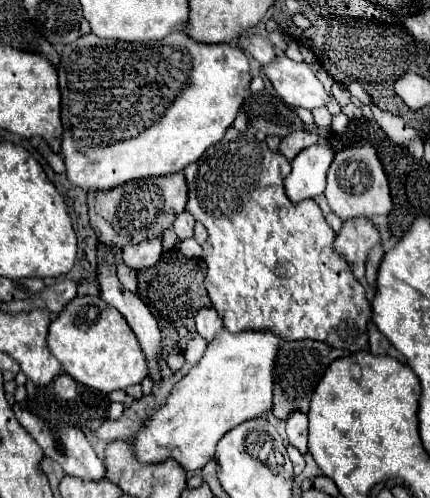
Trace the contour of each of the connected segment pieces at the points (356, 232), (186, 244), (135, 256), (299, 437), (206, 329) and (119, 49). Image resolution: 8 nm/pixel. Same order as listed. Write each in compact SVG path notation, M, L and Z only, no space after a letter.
M350 218L342 222L342 228L334 238L334 250L348 260L356 280L364 280L366 256L378 242L380 234L368 218Z
M194 238L186 239L178 244L178 251L187 258L201 258L202 247Z
M162 234L156 238L142 240L140 244L124 246L124 262L134 270L154 266L158 262L160 254L162 254Z
M290 414L286 418L286 434L288 442L298 448L302 454L308 452L308 418L306 414Z
M200 308L196 314L196 330L210 342L218 330L222 330L222 318L214 308Z
M174 32L158 42L146 42L146 44L108 40L108 38L98 38L96 34L80 36L76 42L64 46L64 52L58 64L58 78L60 78L60 92L62 92L62 124L64 124L62 156L66 162L66 174L72 184L84 190L108 190L110 186L118 186L122 182L130 182L136 178L148 178L148 176L184 170L188 164L196 162L212 144L222 140L224 132L236 120L236 114L240 112L240 106L244 104L250 92L250 80L252 80L248 56L236 44L202 44L184 32Z

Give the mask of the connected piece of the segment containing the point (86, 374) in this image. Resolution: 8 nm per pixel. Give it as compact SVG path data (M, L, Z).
M76 296L50 324L48 348L76 382L100 392L124 390L148 376L146 356L136 334L118 310L94 296Z

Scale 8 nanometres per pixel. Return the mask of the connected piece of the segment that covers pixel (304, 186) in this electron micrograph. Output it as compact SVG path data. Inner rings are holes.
M320 138L314 146L304 148L292 160L292 172L284 180L284 188L294 204L306 198L316 198L324 192L326 172L332 164L332 158L334 150L324 138Z

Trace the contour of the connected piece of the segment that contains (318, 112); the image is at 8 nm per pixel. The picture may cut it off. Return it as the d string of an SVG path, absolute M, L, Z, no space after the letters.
M325 107L314 109L311 112L318 127L327 127L331 124L332 117Z

